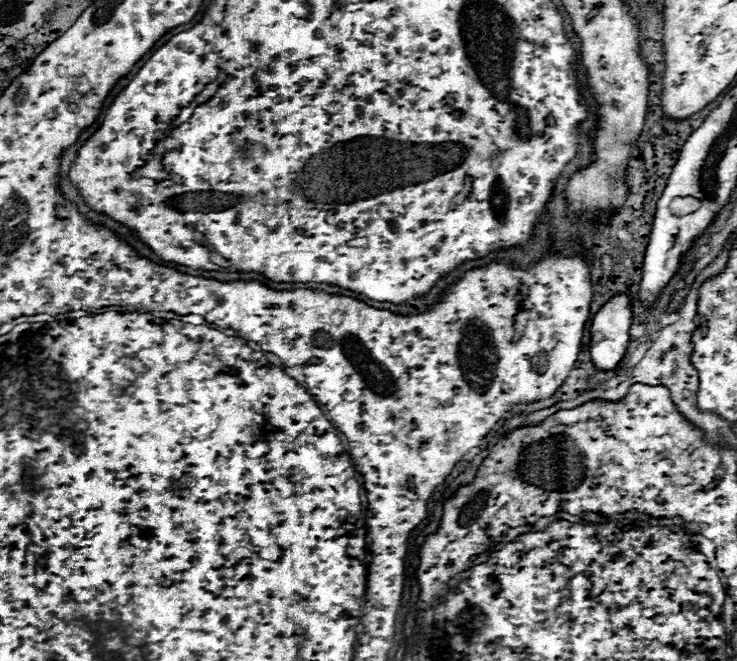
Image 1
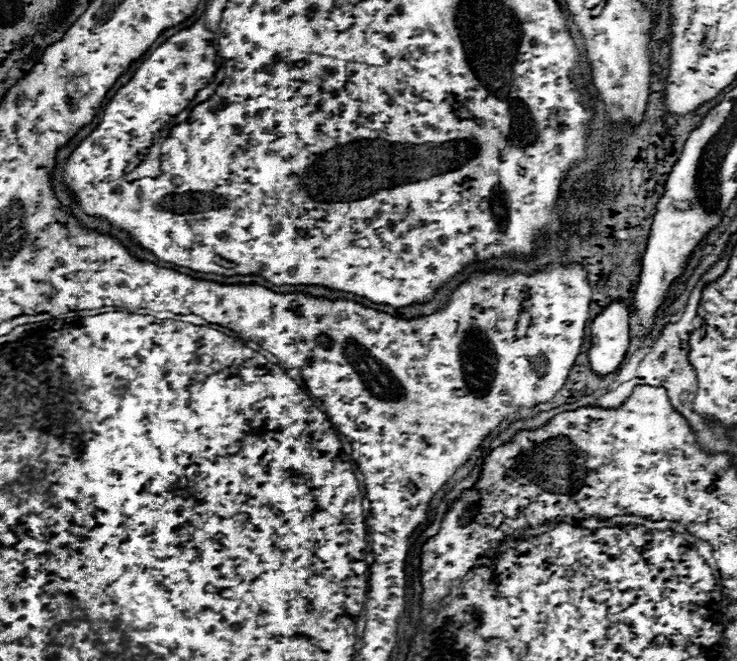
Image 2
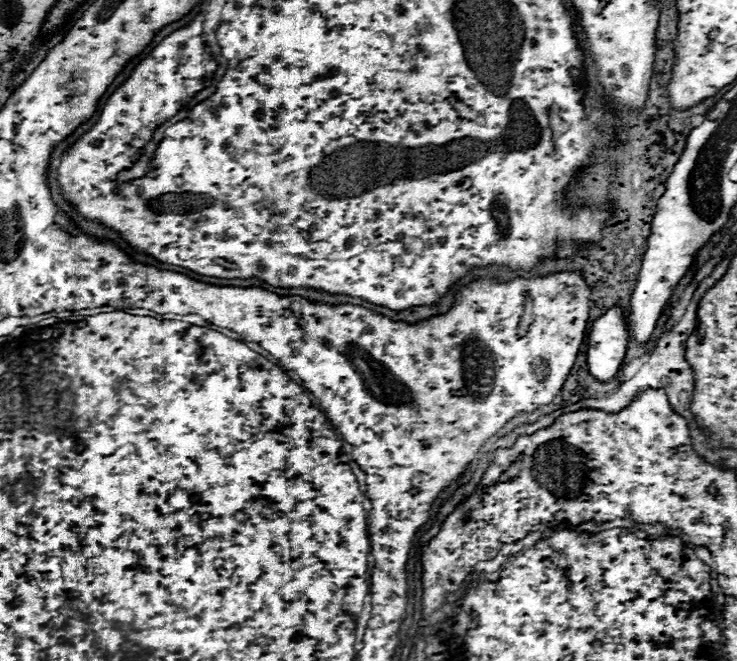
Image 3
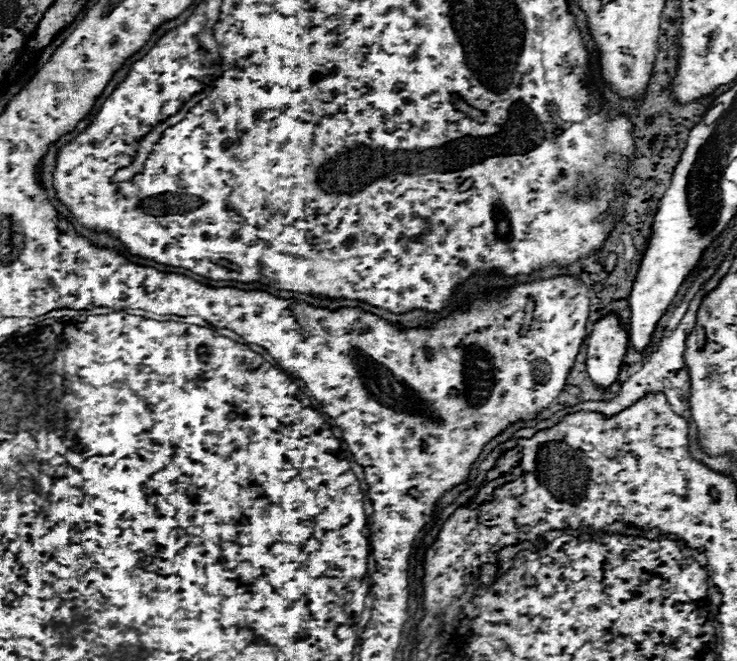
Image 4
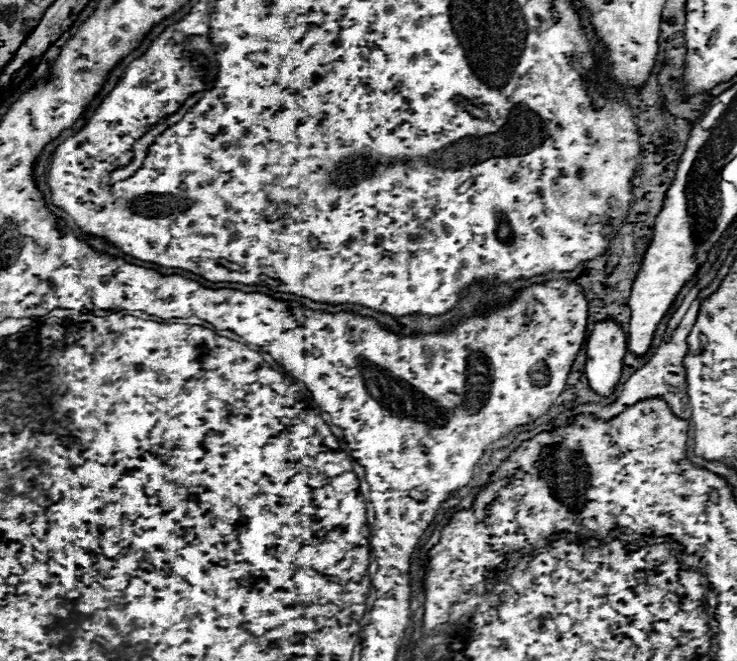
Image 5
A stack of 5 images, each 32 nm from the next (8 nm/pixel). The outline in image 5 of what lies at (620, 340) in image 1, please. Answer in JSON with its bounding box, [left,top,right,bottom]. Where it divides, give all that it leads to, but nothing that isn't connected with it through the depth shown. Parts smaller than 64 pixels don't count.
[586,320,628,396]

